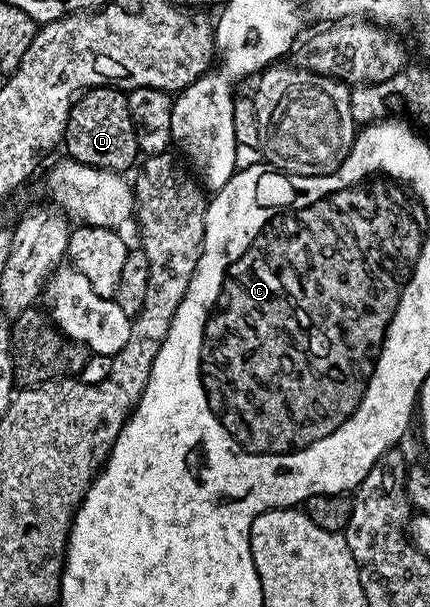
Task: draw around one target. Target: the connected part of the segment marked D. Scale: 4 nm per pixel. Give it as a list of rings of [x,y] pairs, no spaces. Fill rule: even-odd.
[[[97,86],[80,94],[71,107],[62,145],[67,146],[66,157],[74,162],[89,164],[102,170],[130,171],[141,153],[133,120],[130,119],[127,94],[113,86]]]

